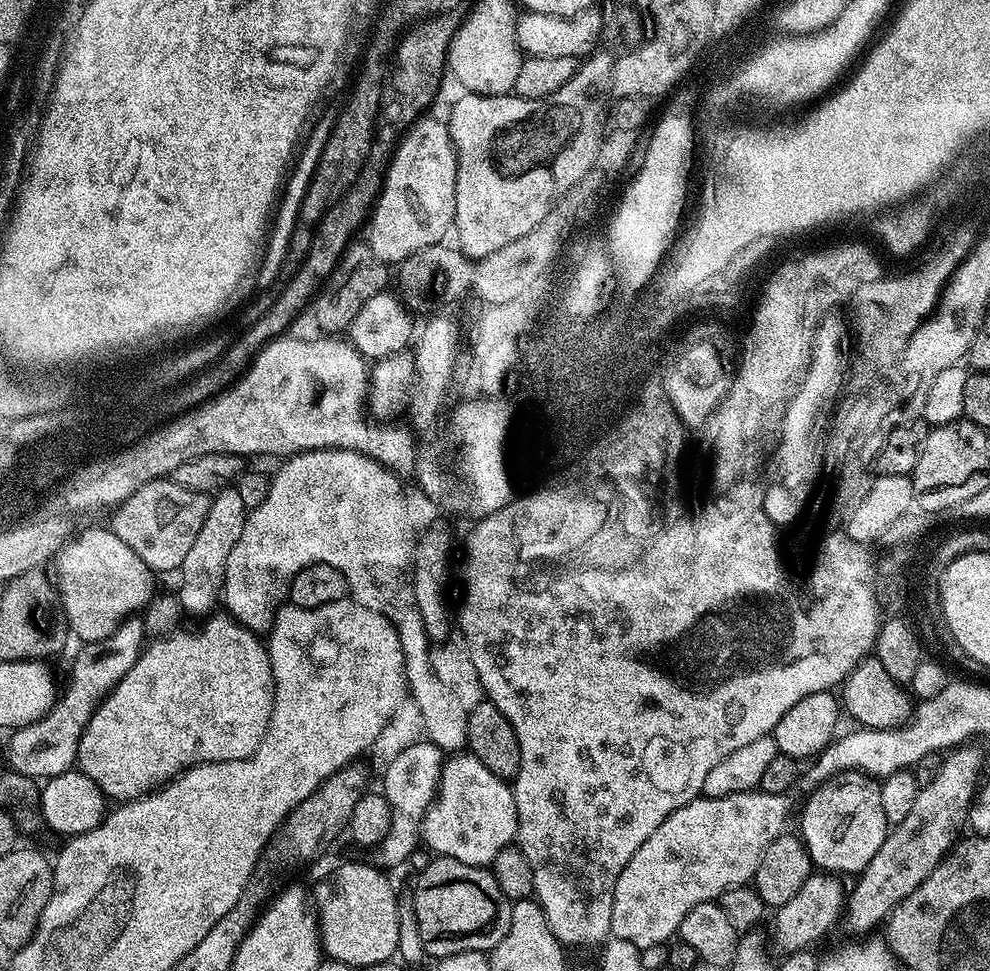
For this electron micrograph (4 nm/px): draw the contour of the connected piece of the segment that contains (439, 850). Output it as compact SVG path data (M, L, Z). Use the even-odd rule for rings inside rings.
M452 754L445 759L436 795L425 812L420 826L424 848L428 847L436 856L449 856L458 862L488 866L502 849L509 847L515 841L517 826L516 803L512 797L509 781L500 780L471 754Z

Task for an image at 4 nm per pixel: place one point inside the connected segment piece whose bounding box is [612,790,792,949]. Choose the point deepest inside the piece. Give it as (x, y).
(714, 843)

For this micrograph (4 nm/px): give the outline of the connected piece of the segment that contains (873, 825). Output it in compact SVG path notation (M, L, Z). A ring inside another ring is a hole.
M843 771L830 777L820 787L807 793L808 801L800 812L800 829L798 835L804 841L804 848L817 869L828 874L852 872L859 874L864 867L878 854L882 842L888 837L890 825L886 814L882 811L882 794L880 784L871 775L863 772Z

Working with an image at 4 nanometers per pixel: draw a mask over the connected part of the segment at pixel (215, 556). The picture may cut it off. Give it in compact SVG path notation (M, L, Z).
M226 486L213 495L208 505L206 521L202 524L198 535L186 554L185 561L178 569L180 586L177 593L181 600L181 606L185 613L209 615L219 603L223 593L226 559L230 551L242 536L245 529L248 509L242 502L242 496L238 494L234 486Z

